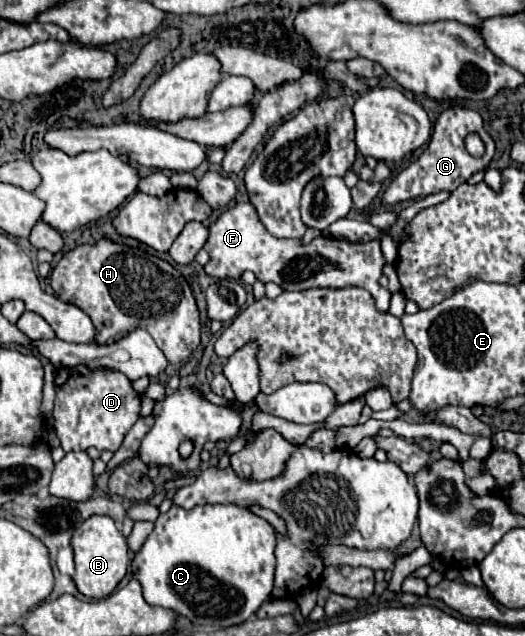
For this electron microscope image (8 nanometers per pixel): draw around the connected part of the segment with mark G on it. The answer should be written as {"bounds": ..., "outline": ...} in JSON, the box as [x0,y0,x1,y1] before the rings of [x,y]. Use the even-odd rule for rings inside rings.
{"bounds":[381,107,495,205],"outline":[[[453,107],[449,111],[443,111],[433,127],[433,135],[431,141],[427,145],[427,149],[423,151],[423,155],[413,161],[405,171],[401,171],[391,185],[385,189],[381,203],[383,205],[395,205],[401,201],[409,201],[415,197],[427,197],[431,193],[439,193],[439,191],[455,191],[461,183],[465,183],[473,173],[483,171],[495,153],[495,143],[489,137],[489,133],[483,127],[483,119],[477,111],[471,109],[463,109],[463,107]],[[469,133],[477,133],[481,137],[481,141],[485,143],[485,153],[483,157],[473,157],[467,149],[465,149],[465,137]]]}

